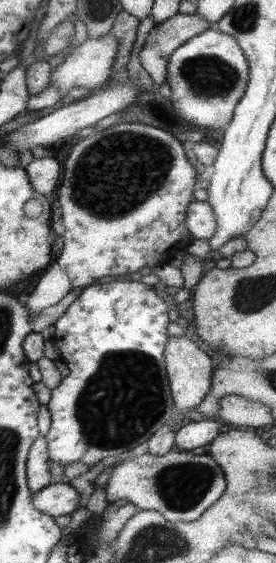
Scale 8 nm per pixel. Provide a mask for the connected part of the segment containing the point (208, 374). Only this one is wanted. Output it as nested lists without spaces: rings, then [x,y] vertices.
[[[185,335],[168,336],[163,349],[166,378],[175,411],[194,410],[209,392],[212,380],[211,358]]]

